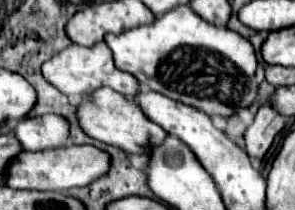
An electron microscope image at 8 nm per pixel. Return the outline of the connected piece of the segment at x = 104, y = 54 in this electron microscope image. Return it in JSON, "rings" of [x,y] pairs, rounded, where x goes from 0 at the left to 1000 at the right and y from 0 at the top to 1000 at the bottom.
{"rings":[[[346,195],[346,205],[325,205],[319,224],[271,224],[271,214],[237,214],[231,233],[203,243],[197,262],[183,262],[176,281],[163,281],[149,310],[142,310],[142,357],[183,405],[197,414],[217,452],[244,462],[244,471],[264,471],[278,452],[312,452],[325,424],[339,414],[380,414],[386,433],[400,433],[407,452],[434,462],[434,471],[454,471],[468,443],[475,443],[475,395],[468,376],[454,376],[454,357],[441,348],[420,348],[407,338],[393,310],[386,310],[386,281],[380,281],[380,243],[366,233],[366,214]]]}

